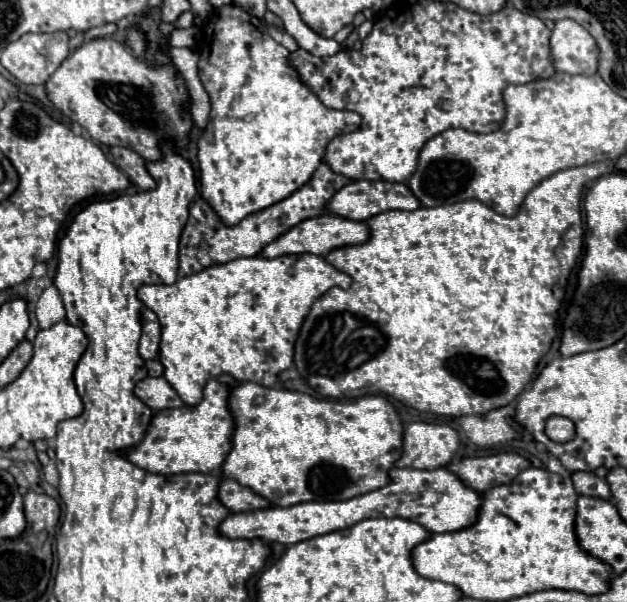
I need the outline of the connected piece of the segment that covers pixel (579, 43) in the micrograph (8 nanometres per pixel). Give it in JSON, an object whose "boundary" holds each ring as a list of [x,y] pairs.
{"boundary":[[[572,19],[556,21],[556,27],[550,35],[550,57],[558,73],[594,75],[598,67],[596,41]]]}

